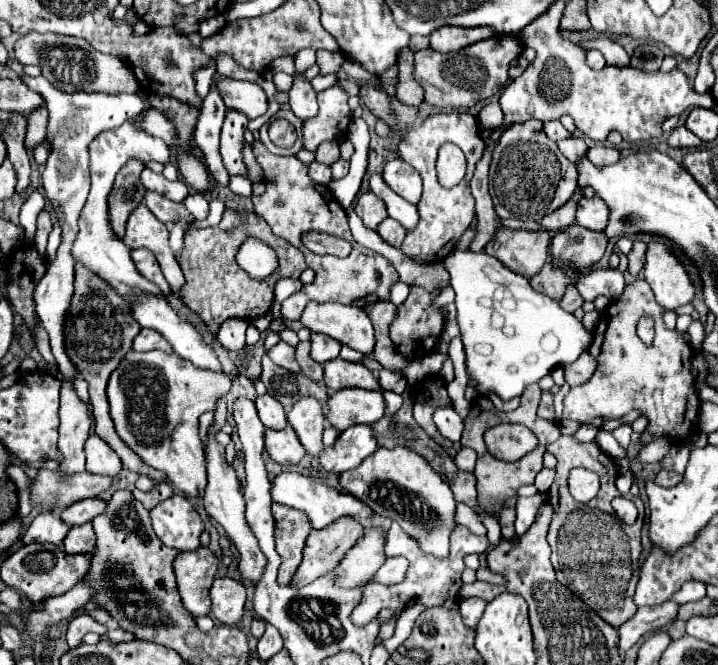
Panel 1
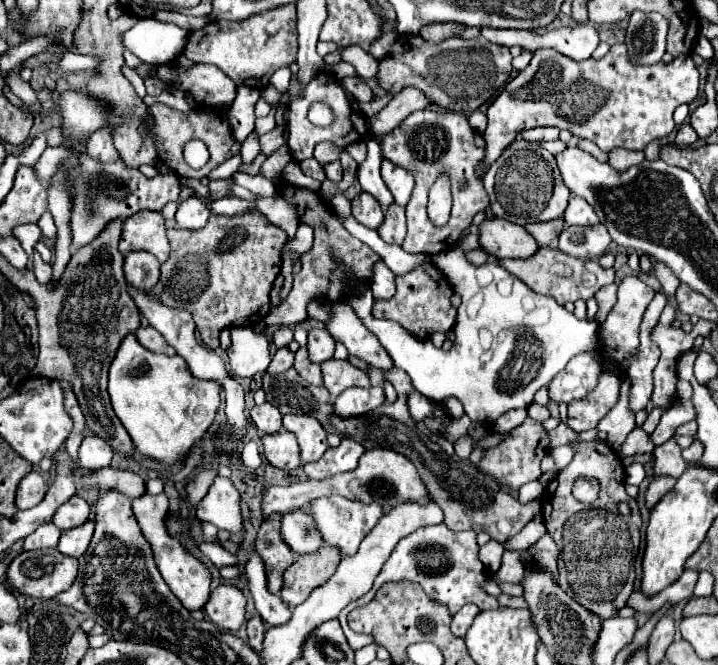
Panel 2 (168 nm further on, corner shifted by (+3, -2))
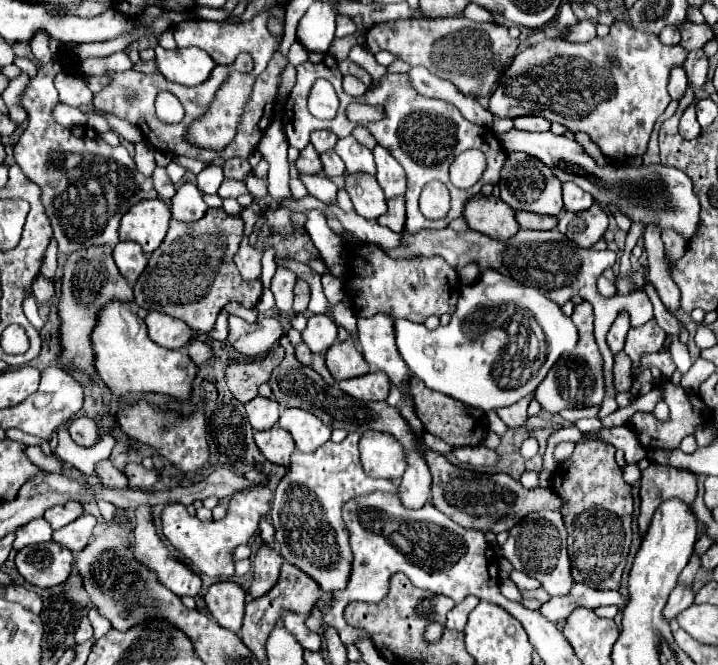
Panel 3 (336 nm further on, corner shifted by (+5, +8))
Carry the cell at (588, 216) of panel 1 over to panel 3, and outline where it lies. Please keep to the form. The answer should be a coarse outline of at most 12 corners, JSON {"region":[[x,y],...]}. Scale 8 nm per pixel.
{"region":[[563,184],[567,212],[591,208],[595,200],[579,186]]}

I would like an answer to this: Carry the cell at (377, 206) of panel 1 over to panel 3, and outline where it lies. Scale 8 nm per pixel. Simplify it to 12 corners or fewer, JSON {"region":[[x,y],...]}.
{"region":[[353,174],[345,190],[363,218],[385,214],[375,176]]}

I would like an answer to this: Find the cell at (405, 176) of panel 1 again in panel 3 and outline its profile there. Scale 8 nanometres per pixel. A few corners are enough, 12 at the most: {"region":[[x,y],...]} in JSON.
{"region":[[375,146],[375,178],[385,198],[403,196],[405,170],[383,146]]}

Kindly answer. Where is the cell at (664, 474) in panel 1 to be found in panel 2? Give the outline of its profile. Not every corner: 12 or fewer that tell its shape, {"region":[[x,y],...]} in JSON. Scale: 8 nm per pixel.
{"region":[[675,438],[655,447],[654,474],[679,478],[687,468]]}

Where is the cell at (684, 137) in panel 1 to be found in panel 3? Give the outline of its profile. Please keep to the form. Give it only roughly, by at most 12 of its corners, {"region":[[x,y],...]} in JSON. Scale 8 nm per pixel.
{"region":[[689,106],[679,120],[679,134],[693,140],[701,134],[695,106]]}

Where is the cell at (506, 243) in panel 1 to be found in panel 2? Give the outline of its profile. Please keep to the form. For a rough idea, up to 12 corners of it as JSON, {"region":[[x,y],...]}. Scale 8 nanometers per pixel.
{"region":[[505,218],[479,226],[493,258],[529,258],[539,246]]}

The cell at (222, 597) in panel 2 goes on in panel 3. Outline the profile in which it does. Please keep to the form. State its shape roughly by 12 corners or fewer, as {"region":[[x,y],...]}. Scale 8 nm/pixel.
{"region":[[225,580],[209,586],[205,602],[221,626],[237,632],[247,592]]}

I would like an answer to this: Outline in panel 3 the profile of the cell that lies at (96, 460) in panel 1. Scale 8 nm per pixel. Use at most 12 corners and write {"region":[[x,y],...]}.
{"region":[[73,418],[69,434],[81,448],[97,444],[95,420]]}

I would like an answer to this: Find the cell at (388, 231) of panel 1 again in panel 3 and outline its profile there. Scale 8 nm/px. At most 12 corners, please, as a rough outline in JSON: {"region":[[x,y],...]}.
{"region":[[405,196],[387,200],[387,212],[377,220],[393,232],[405,226]]}

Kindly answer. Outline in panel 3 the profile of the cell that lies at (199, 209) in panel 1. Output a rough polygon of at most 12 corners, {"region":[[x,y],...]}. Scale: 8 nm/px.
{"region":[[177,188],[171,212],[179,222],[197,222],[207,212],[199,188]]}

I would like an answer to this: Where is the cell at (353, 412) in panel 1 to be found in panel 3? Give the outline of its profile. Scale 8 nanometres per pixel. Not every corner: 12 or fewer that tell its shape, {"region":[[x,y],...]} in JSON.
{"region":[[383,372],[341,380],[339,388],[357,400],[387,400]]}

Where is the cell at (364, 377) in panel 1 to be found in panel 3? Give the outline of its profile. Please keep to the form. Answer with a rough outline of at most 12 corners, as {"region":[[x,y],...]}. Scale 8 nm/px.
{"region":[[351,340],[335,342],[325,362],[335,382],[371,370]]}

